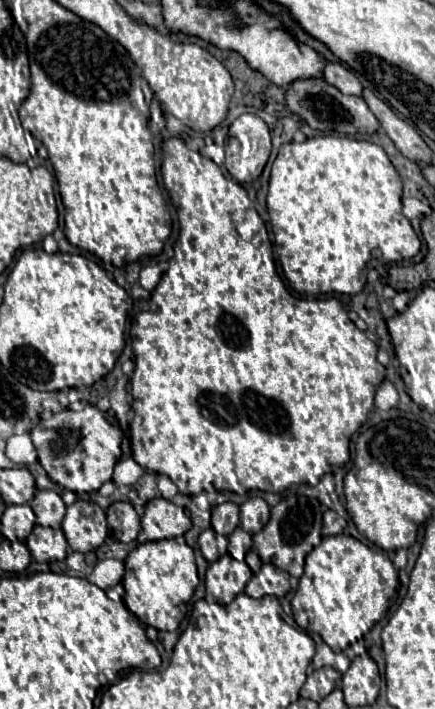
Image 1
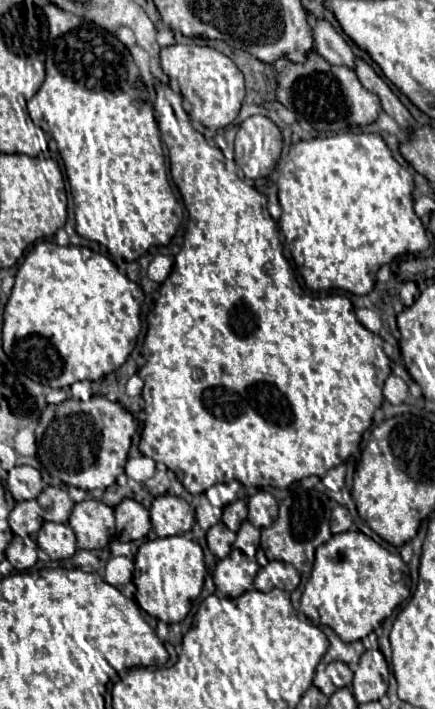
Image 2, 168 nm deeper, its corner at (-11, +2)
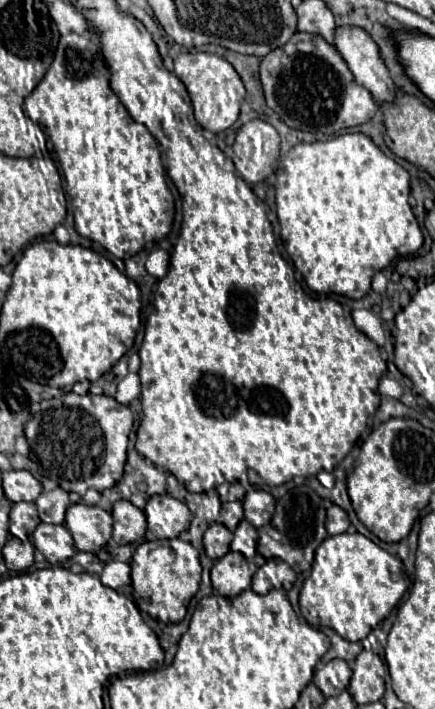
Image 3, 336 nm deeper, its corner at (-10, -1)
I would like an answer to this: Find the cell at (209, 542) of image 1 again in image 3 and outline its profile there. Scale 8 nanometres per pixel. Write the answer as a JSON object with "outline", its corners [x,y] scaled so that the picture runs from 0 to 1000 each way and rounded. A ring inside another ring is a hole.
{"outline":[[[490,738],[471,755],[467,755],[467,766],[471,766],[471,780],[480,788],[508,788],[531,769],[536,752],[513,740],[513,738]]]}

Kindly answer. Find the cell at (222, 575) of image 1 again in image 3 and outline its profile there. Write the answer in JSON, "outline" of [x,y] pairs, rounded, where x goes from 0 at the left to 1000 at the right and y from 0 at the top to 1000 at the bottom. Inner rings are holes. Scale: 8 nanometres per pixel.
{"outline":[[[526,777],[522,783],[513,783],[508,788],[494,791],[494,797],[483,805],[490,831],[513,842],[536,845],[554,834],[577,828],[577,817],[582,817],[586,805],[591,805],[591,800],[582,791],[563,788],[559,783],[540,780],[540,777]]]}

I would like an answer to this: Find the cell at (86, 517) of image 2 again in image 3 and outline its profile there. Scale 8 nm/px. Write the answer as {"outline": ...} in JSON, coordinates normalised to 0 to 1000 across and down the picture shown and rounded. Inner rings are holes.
{"outline":[[[172,709],[154,718],[149,743],[172,760],[182,777],[228,777],[246,769],[260,752],[260,729],[251,721],[195,709]]]}

